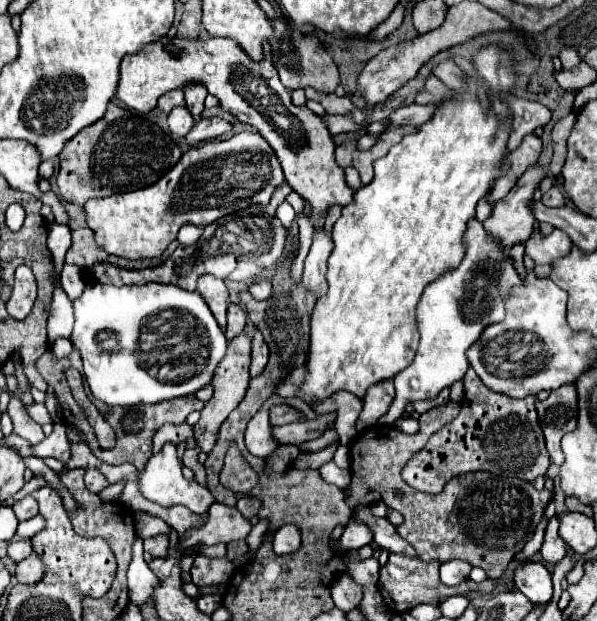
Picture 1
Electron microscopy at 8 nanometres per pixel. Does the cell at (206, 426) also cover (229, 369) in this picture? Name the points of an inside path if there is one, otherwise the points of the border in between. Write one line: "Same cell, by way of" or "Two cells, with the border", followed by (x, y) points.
Same cell, by way of (227, 399)

